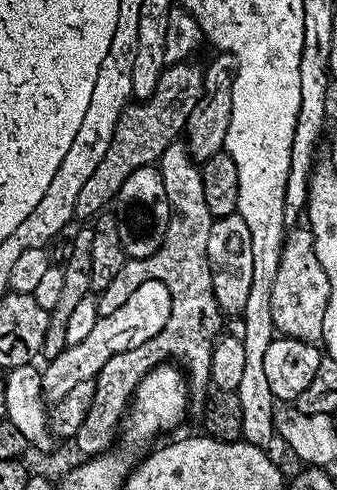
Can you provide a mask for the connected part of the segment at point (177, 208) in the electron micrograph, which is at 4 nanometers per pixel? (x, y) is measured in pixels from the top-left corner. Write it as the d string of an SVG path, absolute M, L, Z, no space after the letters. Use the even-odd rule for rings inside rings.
M182 141L168 145L156 166L162 174L164 193L168 193L170 224L164 245L158 250L158 259L150 263L150 271L154 271L154 275L162 275L160 282L168 285L172 297L172 313L168 317L168 325L164 325L164 329L160 329L160 333L156 333L152 341L144 341L144 345L128 349L128 353L116 353L116 357L109 359L104 369L100 369L94 380L92 405L73 437L73 442L78 443L86 457L109 452L115 446L114 438L119 438L124 416L134 397L134 389L154 367L161 367L171 361L181 367L188 376L188 399L191 404L205 404L212 387L212 349L223 330L224 316L218 308L212 289L212 273L208 261L208 233L212 216L204 201L202 173L189 146Z

